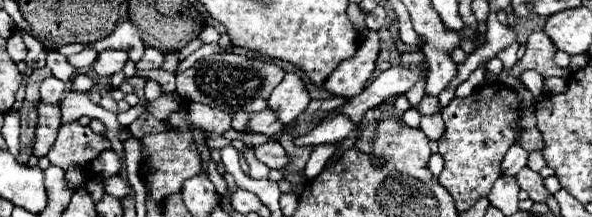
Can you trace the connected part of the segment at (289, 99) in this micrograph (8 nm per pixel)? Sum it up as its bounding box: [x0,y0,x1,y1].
[267,72,309,126]

